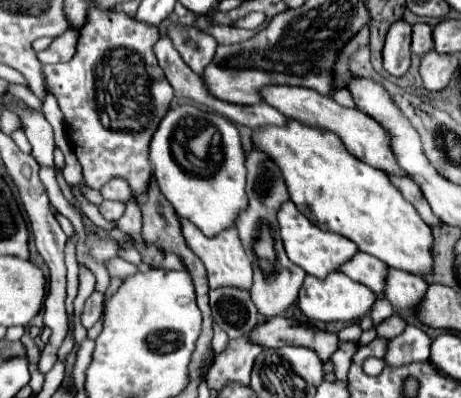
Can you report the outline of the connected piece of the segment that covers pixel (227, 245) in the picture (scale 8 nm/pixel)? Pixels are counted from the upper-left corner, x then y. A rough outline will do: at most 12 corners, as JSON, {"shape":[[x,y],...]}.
{"shape":[[182,223],[210,289],[250,291],[252,263],[236,229],[206,237]]}

